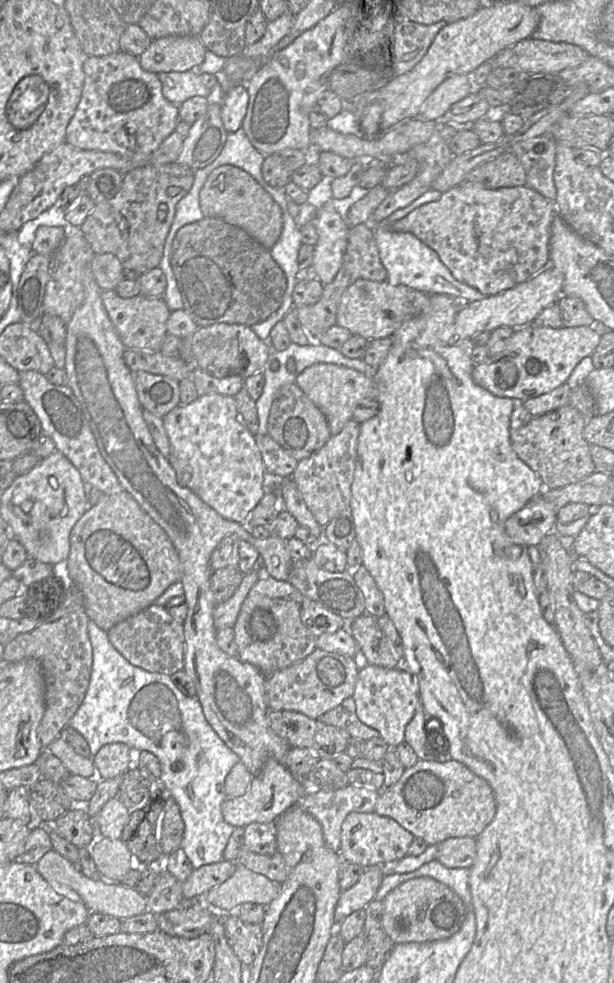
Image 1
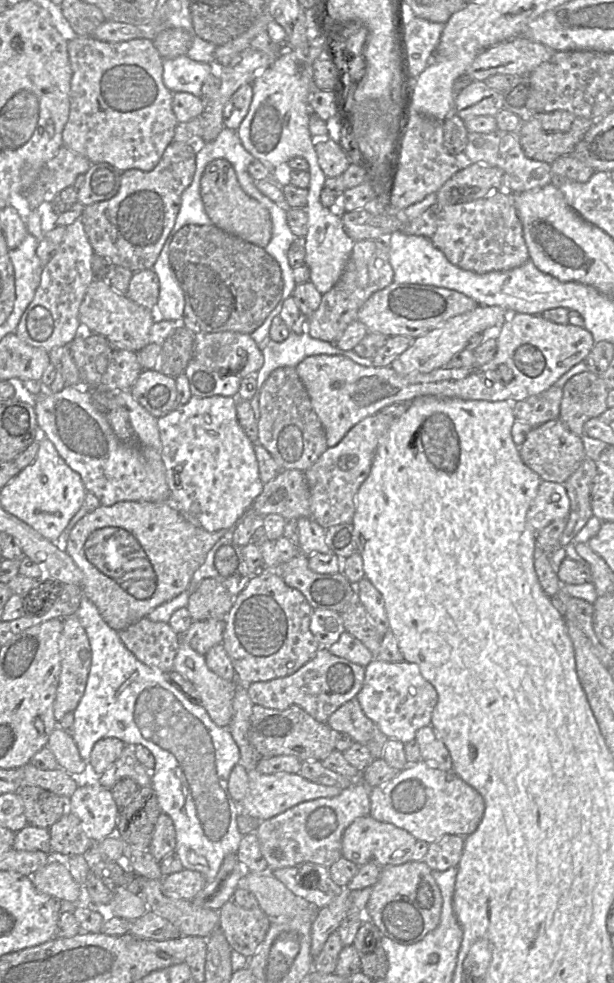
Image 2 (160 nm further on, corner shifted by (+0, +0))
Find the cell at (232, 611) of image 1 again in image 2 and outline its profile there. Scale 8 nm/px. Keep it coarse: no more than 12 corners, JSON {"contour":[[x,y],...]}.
{"contour":[[225,620],[193,621],[181,636],[206,656],[223,640]]}

